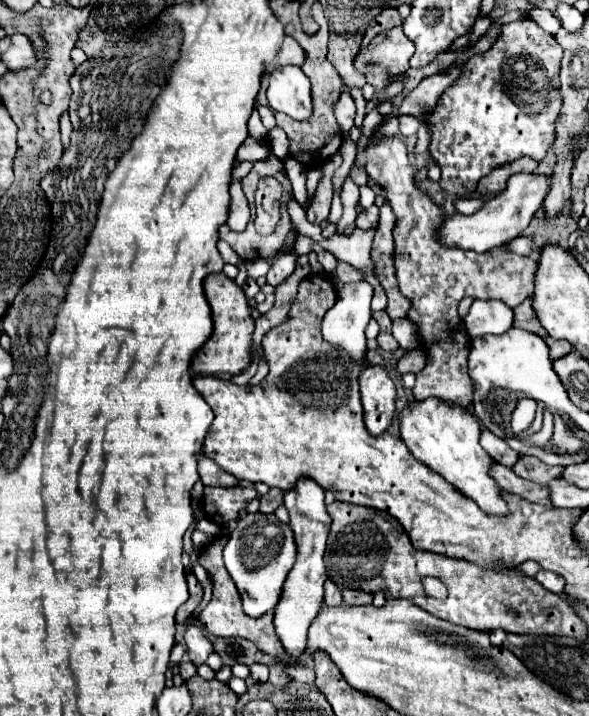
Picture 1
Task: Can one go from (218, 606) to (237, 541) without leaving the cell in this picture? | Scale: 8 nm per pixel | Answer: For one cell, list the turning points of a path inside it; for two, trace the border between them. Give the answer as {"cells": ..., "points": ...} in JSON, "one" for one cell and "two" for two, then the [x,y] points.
{"cells":"two","points":[[227,534],[227,542],[223,549],[223,563],[230,573],[235,587],[238,588],[242,599],[243,611],[248,616],[256,618]]}

